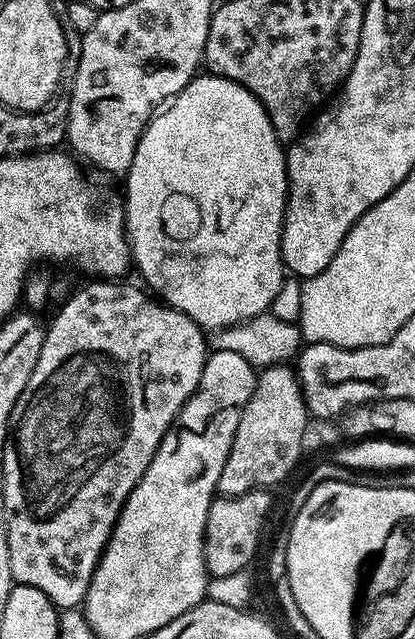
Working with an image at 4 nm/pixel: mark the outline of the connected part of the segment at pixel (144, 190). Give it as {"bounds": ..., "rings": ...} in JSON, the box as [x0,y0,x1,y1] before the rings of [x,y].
{"bounds":[123,73,288,332],"rings":[[[201,73],[193,78],[182,92],[171,99],[153,117],[138,140],[138,148],[134,152],[134,160],[126,175],[128,194],[123,195],[124,224],[128,235],[130,258],[140,269],[144,277],[143,285],[159,301],[174,307],[178,312],[190,316],[205,331],[213,332],[225,326],[234,326],[240,322],[250,321],[251,318],[265,313],[274,298],[278,295],[279,286],[286,277],[286,267],[280,255],[280,241],[284,227],[284,209],[288,203],[288,160],[285,147],[274,132],[274,124],[268,113],[256,97],[246,88],[225,78],[217,78],[215,74]]]}

